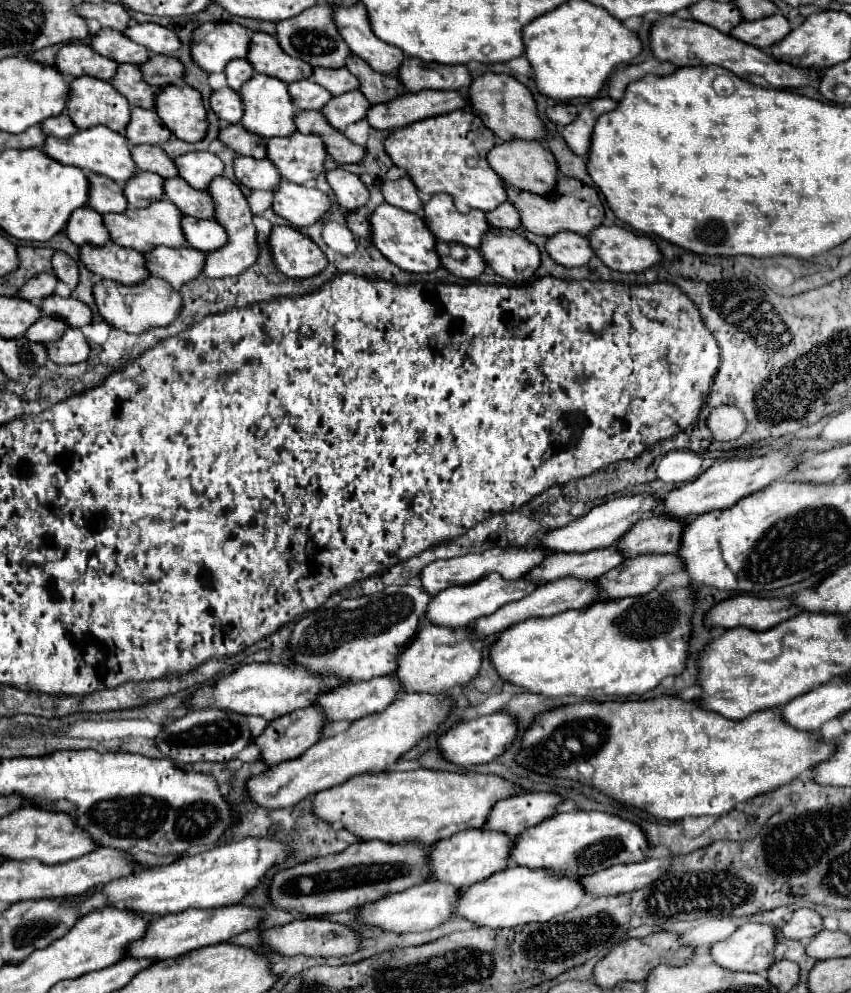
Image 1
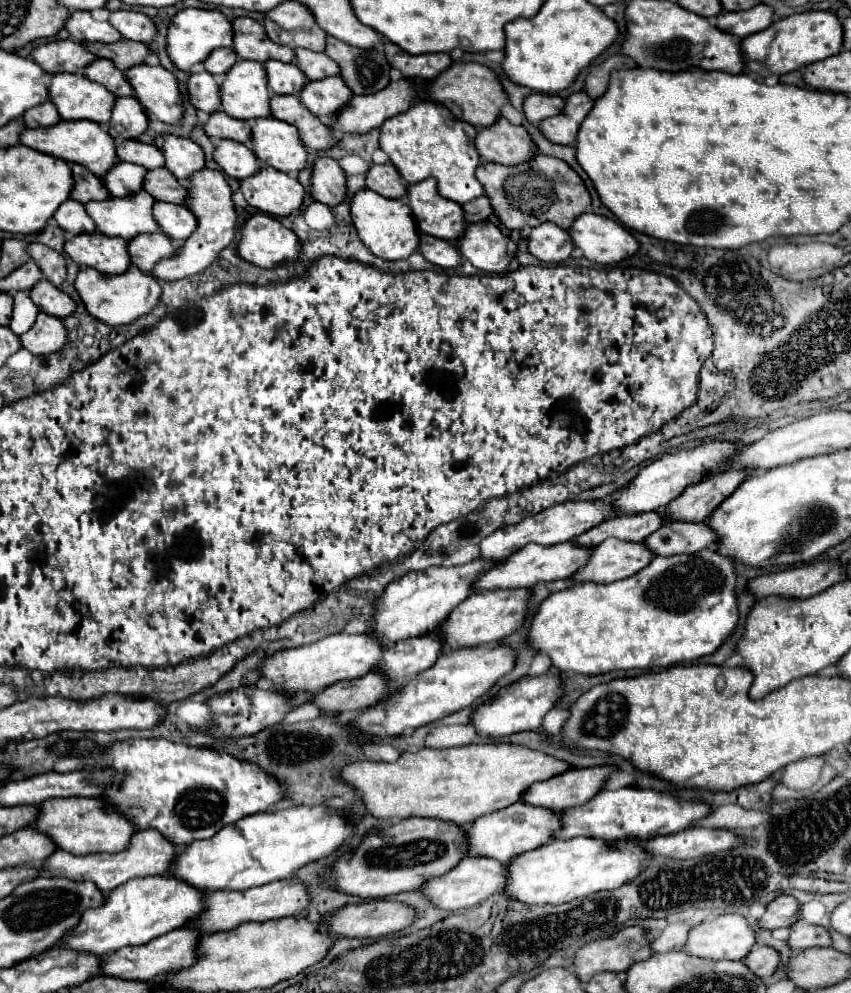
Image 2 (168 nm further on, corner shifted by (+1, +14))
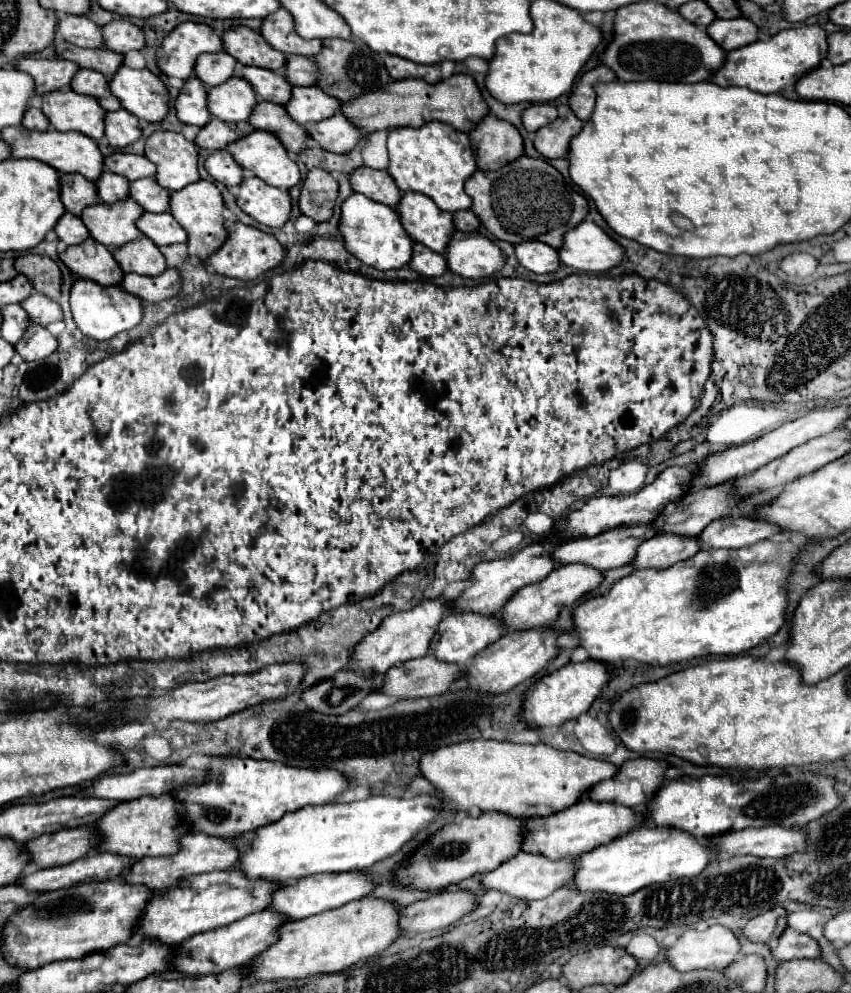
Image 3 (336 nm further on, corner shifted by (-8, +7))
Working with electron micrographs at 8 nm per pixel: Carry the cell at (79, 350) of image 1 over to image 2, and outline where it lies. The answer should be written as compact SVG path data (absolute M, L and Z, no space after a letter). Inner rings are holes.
M38 312L34 326L24 332L22 336L22 348L26 348L32 354L52 354L62 350L66 344L66 328L60 318L48 316L44 312Z

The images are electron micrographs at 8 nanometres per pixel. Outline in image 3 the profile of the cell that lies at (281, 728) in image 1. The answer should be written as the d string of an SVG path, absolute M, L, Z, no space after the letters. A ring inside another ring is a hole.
M433 655L411 659L387 671L377 693L397 699L419 699L445 693L455 683L457 665L439 663Z

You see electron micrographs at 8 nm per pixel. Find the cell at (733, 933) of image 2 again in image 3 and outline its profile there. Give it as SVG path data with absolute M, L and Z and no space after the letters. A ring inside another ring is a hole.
M713 925L705 931L689 929L675 945L665 949L665 955L677 971L725 971L725 967L741 957L741 941L729 927L723 925Z

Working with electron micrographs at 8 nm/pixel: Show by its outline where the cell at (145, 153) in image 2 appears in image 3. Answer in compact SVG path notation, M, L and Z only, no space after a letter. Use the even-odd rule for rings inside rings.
M121 151L105 157L105 169L119 173L119 175L125 175L129 181L155 175L155 165L147 157L143 159L143 155L121 153Z

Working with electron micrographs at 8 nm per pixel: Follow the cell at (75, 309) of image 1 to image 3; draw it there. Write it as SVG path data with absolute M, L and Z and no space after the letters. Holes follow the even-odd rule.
M33 293L31 297L27 297L27 301L21 303L23 309L27 311L27 315L31 315L31 321L37 325L49 325L53 321L61 321L63 319L63 311L61 305L53 299L49 299L43 293Z

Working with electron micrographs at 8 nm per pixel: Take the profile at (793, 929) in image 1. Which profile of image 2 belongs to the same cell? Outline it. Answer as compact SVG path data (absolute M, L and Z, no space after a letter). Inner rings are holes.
M778 896L768 906L762 918L758 920L760 928L776 930L780 926L792 926L798 920L798 900L794 896Z

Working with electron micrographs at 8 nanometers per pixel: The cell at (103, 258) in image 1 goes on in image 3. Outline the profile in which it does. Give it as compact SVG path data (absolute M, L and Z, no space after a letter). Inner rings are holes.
M95 239L67 247L59 257L73 275L93 279L101 285L119 285L125 275L113 253L105 245L95 243Z

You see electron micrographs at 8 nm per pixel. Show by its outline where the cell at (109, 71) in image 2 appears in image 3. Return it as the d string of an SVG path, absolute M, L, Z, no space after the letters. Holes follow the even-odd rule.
M81 69L75 79L71 81L71 89L79 91L83 95L95 95L101 103L101 107L105 107L107 111L117 111L121 109L121 101L111 93L109 89L109 81L105 75L101 75L99 71L93 69Z

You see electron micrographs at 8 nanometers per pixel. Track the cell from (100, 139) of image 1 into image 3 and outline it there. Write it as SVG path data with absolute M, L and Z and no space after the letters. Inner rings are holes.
M7 127L7 129L3 129L1 139L11 145L11 155L15 159L39 159L39 161L55 167L61 173L81 173L87 179L97 181L105 169L105 165L103 165L105 157L101 153L97 141L79 131L61 133L61 131L49 129L49 131L41 133L41 131L29 131L25 127Z

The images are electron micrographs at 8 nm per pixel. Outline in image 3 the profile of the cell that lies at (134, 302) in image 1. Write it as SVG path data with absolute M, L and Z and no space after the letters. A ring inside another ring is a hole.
M77 279L71 287L71 313L73 313L77 327L85 335L103 341L103 339L115 337L117 333L137 327L143 321L145 307L143 307L143 299L139 299L139 295L129 293L127 289L123 289L119 285L101 287L99 283L95 283L91 279Z

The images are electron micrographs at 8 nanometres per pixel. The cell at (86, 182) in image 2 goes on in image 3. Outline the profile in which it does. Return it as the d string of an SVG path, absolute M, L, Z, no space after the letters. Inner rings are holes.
M63 173L61 175L61 199L63 199L65 209L73 215L81 215L81 211L85 207L99 203L95 183L85 179L79 173Z

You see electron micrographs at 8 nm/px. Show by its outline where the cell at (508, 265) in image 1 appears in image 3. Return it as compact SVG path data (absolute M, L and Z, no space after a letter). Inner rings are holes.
M455 231L445 257L449 271L471 279L493 277L505 265L501 247L483 233Z

